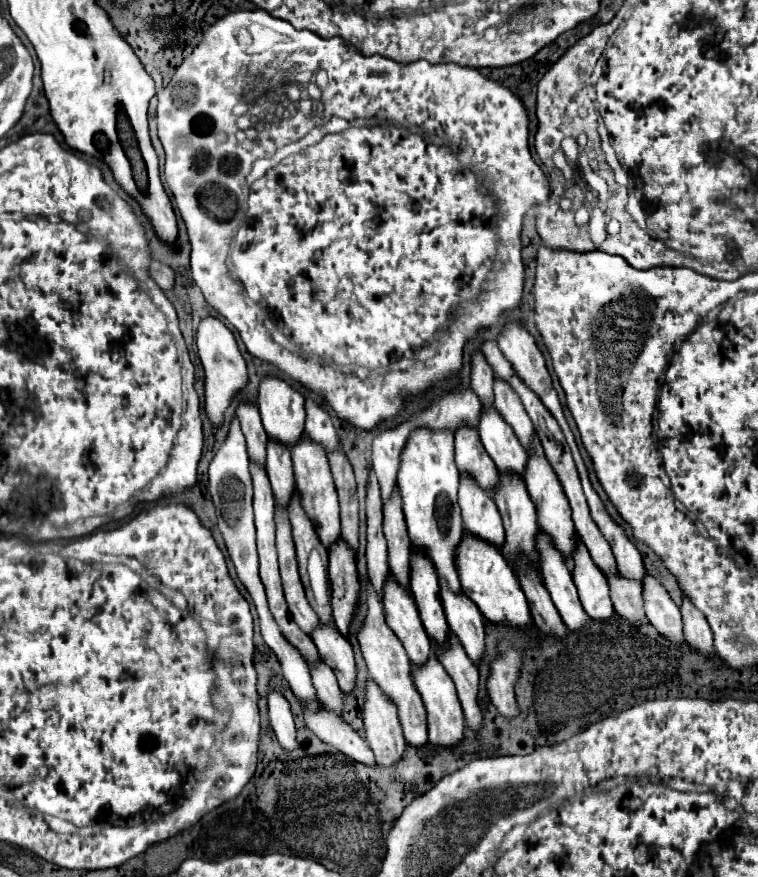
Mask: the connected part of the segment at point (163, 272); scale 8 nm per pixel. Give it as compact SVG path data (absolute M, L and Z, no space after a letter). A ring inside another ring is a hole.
M152 260L150 262L150 268L148 268L148 274L156 280L156 284L162 290L170 290L172 284L174 284L174 272L172 272L172 268L166 266L166 264L162 264L162 262Z

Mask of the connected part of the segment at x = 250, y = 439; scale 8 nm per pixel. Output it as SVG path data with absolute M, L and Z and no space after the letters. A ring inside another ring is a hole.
M240 404L236 414L238 414L238 420L240 420L242 434L246 438L246 448L248 448L250 460L264 468L266 466L264 462L266 462L268 436L264 436L264 428L260 424L258 406L256 404Z

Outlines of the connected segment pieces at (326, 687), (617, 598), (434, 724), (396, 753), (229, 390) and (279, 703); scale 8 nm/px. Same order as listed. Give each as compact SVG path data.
M320 662L320 664L316 664L316 668L310 670L310 674L312 674L316 694L320 696L320 704L324 704L324 708L334 712L336 716L342 716L342 710L344 710L342 692L340 692L340 686L336 682L332 668L328 668L324 662Z
M616 576L616 580L608 580L610 592L612 592L612 602L614 608L620 616L634 624L644 624L646 614L644 614L644 598L642 598L642 588L640 584L628 584L628 580Z
M436 656L428 658L428 664L424 664L424 668L414 668L414 684L418 686L422 702L428 710L428 736L432 746L434 744L440 748L458 746L464 738L464 712L458 702L452 678L448 676L448 672L444 672L444 666L438 662Z
M368 680L366 704L364 704L364 726L366 742L376 756L378 766L392 766L402 760L406 744L400 736L400 722L396 716L396 706Z
M208 316L200 322L198 334L196 334L196 348L200 362L204 366L204 410L212 426L220 428L224 424L224 412L228 410L232 398L248 384L248 370L246 362L236 346L236 340L232 332L216 318Z
M272 692L268 696L268 708L270 708L270 722L272 722L272 728L276 732L276 738L278 738L280 746L288 752L296 750L298 742L296 742L294 718L292 718L290 706L284 700L284 696L280 692Z

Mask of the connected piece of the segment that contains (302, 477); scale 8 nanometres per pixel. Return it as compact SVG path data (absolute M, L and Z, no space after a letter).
M304 436L304 440L300 440L300 444L296 444L296 448L292 448L290 452L292 452L292 464L294 464L296 492L300 494L302 508L306 516L312 520L320 542L326 548L330 548L340 538L340 516L338 516L338 496L336 496L336 488L330 476L328 458L322 452L322 448L314 444L308 436Z

